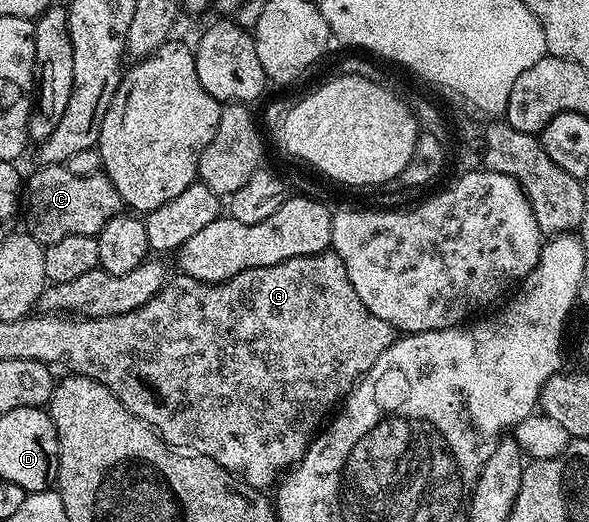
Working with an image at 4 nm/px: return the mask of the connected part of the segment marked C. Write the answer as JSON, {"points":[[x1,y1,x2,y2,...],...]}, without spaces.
{"points":[[46,164,24,182,25,233,31,234,44,248,64,240,64,236,93,234,102,231,104,224,123,213,124,203,112,180,99,172,88,176,76,176,68,172,64,164]]}

